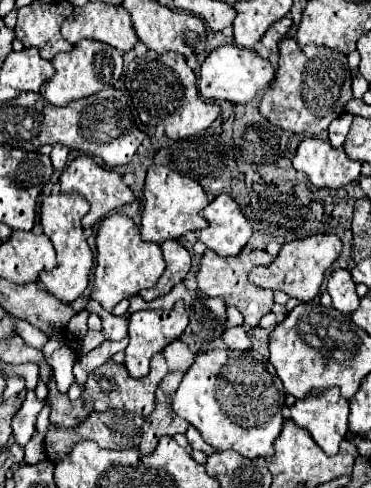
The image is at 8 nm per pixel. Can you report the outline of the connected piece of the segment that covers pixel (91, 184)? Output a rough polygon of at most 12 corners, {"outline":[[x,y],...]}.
{"outline":[[91,156],[75,158],[61,174],[61,192],[79,192],[93,228],[135,200],[121,174]]}

